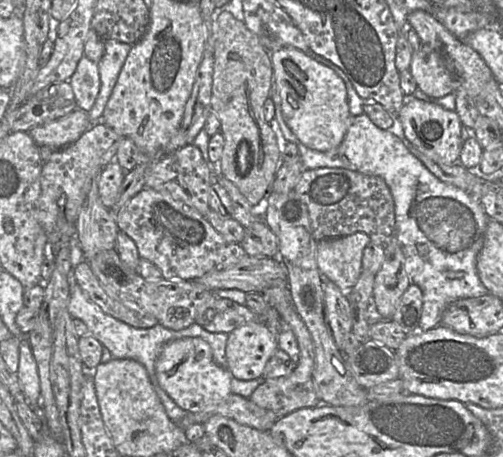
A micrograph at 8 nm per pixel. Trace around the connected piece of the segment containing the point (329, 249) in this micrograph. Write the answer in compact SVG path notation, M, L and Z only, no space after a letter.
M363 232L319 241L317 245L316 259L319 271L323 278L327 278L332 281L341 290L352 289L363 272L363 251L369 243L369 236Z

